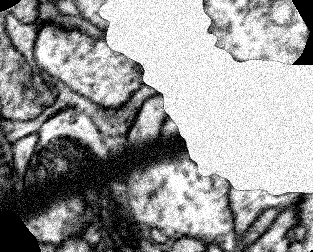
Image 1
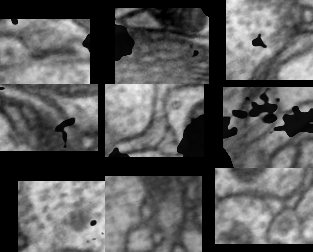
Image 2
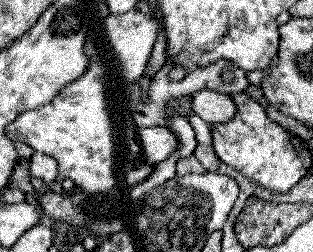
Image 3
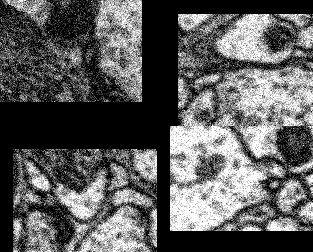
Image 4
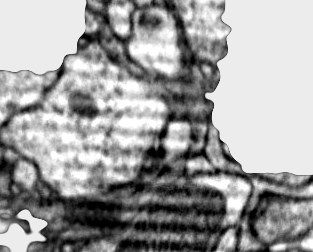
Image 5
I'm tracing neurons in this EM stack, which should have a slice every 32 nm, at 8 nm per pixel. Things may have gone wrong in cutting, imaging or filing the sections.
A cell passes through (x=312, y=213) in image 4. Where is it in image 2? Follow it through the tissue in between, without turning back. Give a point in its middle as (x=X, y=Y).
(x=282, y=161)

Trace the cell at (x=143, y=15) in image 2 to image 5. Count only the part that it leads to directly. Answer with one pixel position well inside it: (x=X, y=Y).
(x=228, y=244)

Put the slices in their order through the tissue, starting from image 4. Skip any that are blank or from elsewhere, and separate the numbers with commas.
4, 5, 3, 2, 1

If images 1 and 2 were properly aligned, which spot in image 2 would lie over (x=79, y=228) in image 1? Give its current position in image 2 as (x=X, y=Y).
(x=89, y=131)

